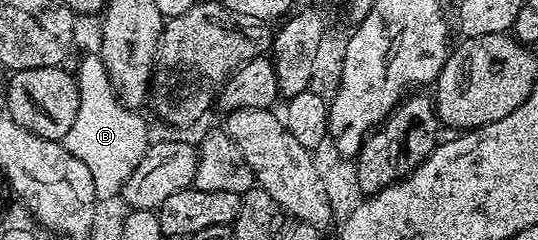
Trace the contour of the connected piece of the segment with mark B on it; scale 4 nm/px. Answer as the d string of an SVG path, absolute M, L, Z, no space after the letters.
M84 55L80 59L80 70L74 73L80 88L78 116L62 144L86 163L99 200L119 198L126 179L130 179L138 163L142 163L142 155L146 155L148 150L148 125L139 117L141 114L137 110L121 105L99 55Z

